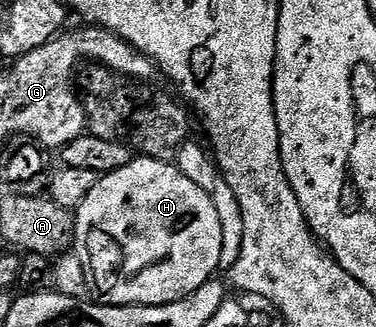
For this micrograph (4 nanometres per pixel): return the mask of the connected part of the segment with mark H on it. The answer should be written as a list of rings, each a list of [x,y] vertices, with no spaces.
[[[143,155],[137,156],[126,167],[122,167],[118,171],[113,173],[105,173],[94,183],[94,191],[90,191],[90,195],[86,195],[86,199],[82,199],[82,203],[76,210],[74,210],[74,253],[83,262],[86,263],[87,276],[90,278],[90,289],[94,294],[96,293],[95,300],[102,305],[169,305],[175,301],[182,301],[184,298],[190,296],[191,293],[197,293],[197,291],[204,286],[208,281],[213,280],[217,276],[216,268],[222,265],[222,223],[220,222],[220,216],[218,211],[214,207],[212,202],[212,194],[202,191],[202,187],[198,187],[198,183],[190,183],[190,179],[186,179],[186,175],[182,175],[182,171],[177,169],[175,164],[166,161],[155,161],[153,157],[146,157]]]

